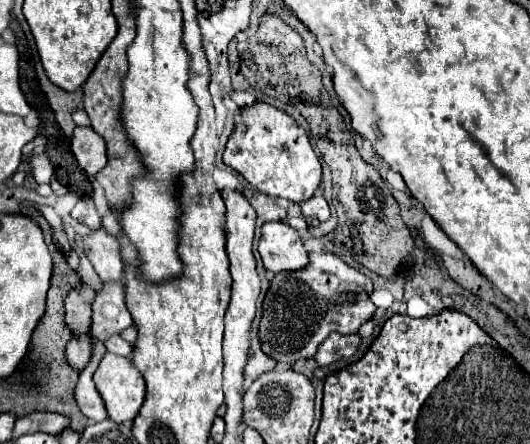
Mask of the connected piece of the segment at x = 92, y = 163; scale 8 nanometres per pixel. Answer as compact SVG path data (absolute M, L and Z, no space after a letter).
M75 127L71 149L87 175L95 175L107 163L105 141L91 127Z

